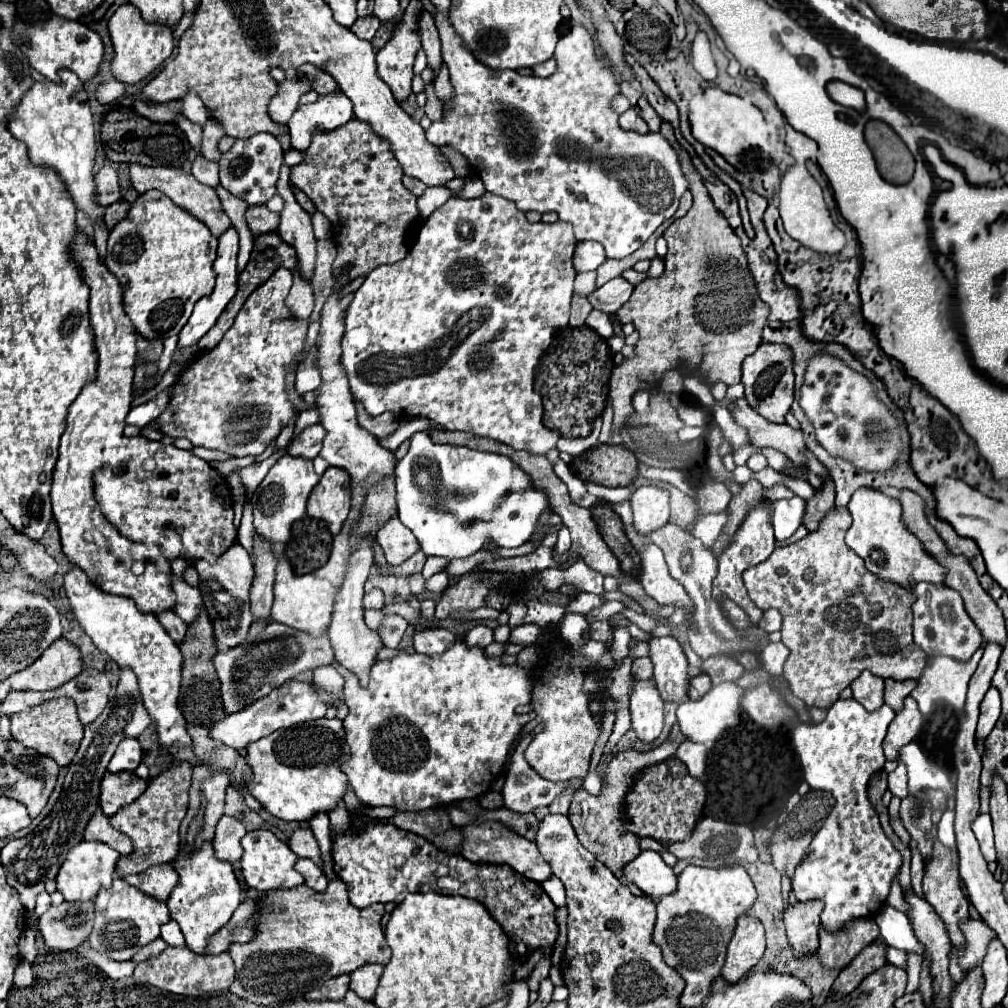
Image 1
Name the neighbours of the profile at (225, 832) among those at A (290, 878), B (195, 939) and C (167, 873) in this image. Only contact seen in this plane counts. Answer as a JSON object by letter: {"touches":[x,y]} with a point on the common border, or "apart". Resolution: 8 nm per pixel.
{"A":{"touches":[241,846]},"B":{"touches":[217,856]},"C":"apart"}

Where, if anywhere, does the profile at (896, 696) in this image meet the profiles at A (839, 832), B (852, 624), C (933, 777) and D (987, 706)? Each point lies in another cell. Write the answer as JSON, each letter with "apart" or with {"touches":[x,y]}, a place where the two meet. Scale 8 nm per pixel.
{"A":{"touches":[890,707]},"B":{"touches":[900,679]},"C":"apart","D":"apart"}

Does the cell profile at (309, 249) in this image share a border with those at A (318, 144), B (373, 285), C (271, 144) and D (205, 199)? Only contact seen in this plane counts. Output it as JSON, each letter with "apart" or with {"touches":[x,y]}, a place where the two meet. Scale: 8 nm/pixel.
{"A":{"touches":[289,177]},"B":"apart","C":{"touches":[278,177]},"D":"apart"}

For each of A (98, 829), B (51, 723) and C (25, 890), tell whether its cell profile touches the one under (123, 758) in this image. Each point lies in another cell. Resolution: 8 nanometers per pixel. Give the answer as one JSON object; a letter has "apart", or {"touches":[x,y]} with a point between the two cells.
{"A":"apart","B":"apart","C":{"touches":[116,749]}}

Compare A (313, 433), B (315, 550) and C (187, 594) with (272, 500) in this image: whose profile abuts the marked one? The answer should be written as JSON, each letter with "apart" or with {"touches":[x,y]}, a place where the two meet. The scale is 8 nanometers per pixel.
{"A":{"touches":[298,456]},"B":{"touches":[290,530]},"C":"apart"}

